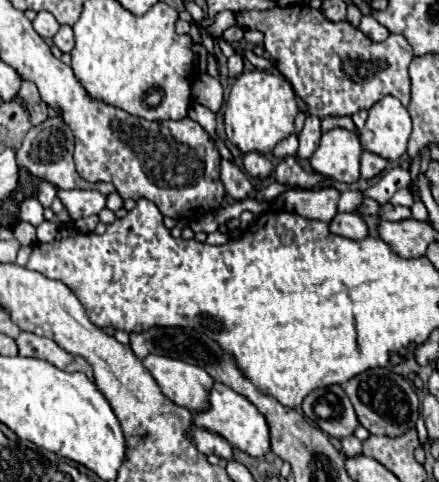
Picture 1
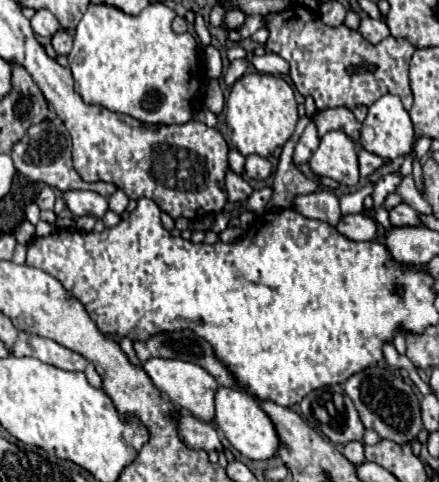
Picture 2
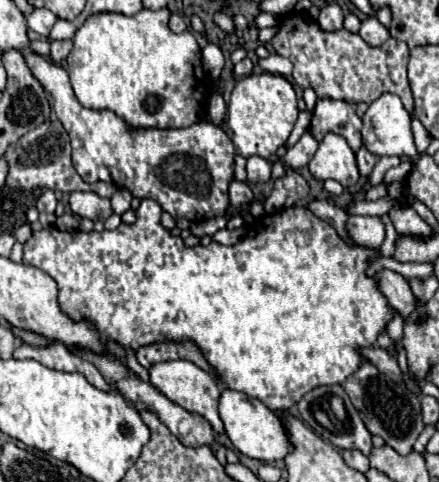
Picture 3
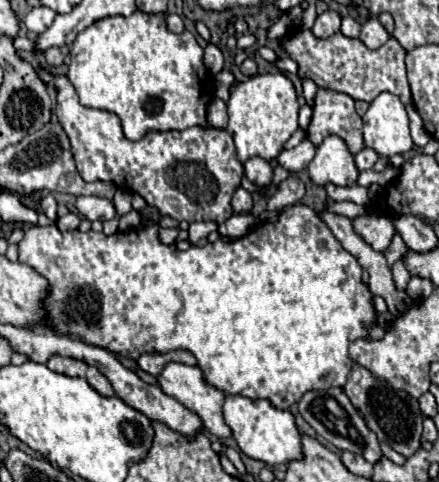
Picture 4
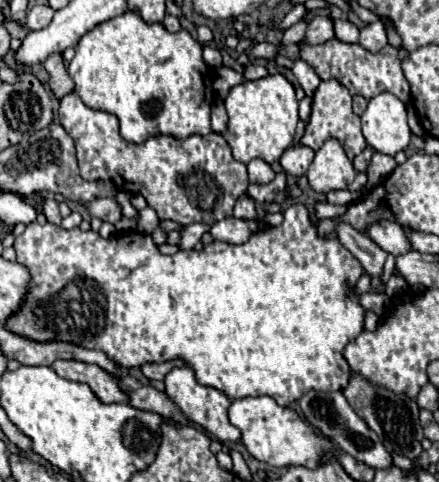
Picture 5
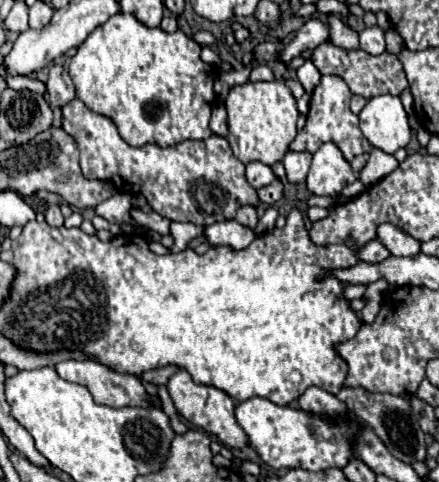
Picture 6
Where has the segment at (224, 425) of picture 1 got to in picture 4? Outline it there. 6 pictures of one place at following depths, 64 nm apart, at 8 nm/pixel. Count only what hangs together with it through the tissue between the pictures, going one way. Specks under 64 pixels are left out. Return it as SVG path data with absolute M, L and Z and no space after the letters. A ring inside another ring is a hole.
M228 394L222 412L226 424L232 430L232 438L246 456L262 460L268 466L290 462L302 456L300 432L294 424L294 416L288 410L276 410L266 400L250 400L240 394Z

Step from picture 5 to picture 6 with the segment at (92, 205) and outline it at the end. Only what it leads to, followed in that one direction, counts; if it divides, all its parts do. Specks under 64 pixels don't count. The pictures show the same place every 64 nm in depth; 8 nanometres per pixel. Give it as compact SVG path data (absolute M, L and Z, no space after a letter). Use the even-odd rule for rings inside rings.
M114 194L114 196L110 196L108 200L100 202L100 204L94 208L94 212L96 212L98 216L106 218L106 220L112 222L112 224L124 224L124 222L134 224L134 220L132 220L130 214L128 214L130 208L132 208L132 204L130 204L130 194Z

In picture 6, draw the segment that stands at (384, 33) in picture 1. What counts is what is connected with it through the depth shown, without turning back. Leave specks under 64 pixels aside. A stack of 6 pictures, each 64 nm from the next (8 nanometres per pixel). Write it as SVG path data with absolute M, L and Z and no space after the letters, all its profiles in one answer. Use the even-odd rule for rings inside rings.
M370 26L366 30L360 32L360 48L366 50L368 54L380 54L386 50L386 42L384 42L384 30L378 26Z

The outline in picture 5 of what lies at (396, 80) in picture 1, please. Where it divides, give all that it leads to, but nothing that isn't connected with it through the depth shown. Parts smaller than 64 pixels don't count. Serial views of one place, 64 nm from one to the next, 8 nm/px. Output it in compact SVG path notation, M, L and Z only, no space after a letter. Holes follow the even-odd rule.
M338 38L326 40L324 44L308 44L308 42L298 42L300 48L300 58L314 68L314 72L320 76L320 80L338 80L352 96L364 96L366 100L378 96L380 92L392 92L398 96L402 102L410 100L410 86L408 80L404 78L402 64L400 64L400 50L392 44L386 44L380 52L368 52L360 44L348 44Z

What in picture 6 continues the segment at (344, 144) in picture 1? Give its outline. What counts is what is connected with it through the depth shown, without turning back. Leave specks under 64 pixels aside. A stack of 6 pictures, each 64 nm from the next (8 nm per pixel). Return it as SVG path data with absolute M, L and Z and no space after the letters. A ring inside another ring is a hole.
M326 142L314 154L306 186L316 196L334 196L354 180L356 176L352 172L352 166L344 158L340 148L334 142Z

